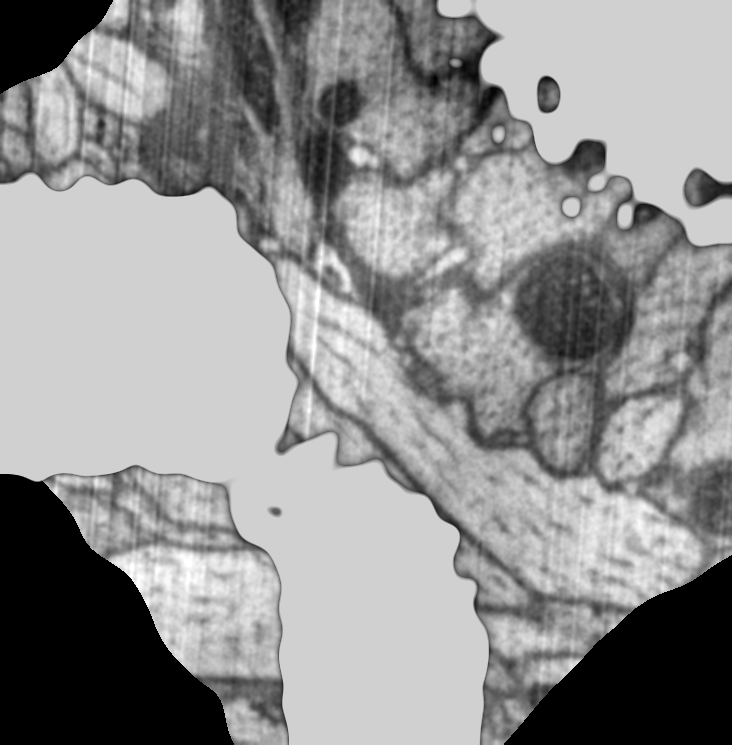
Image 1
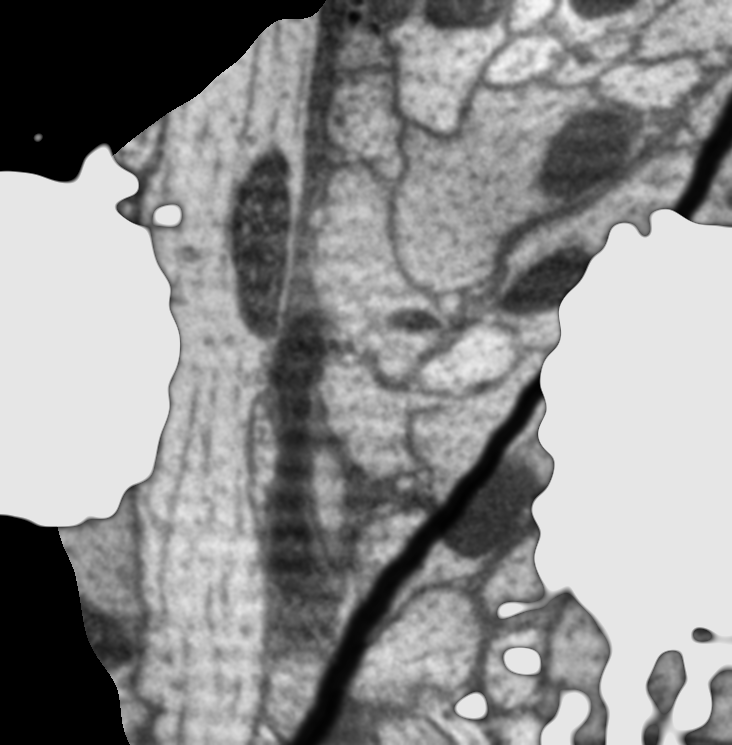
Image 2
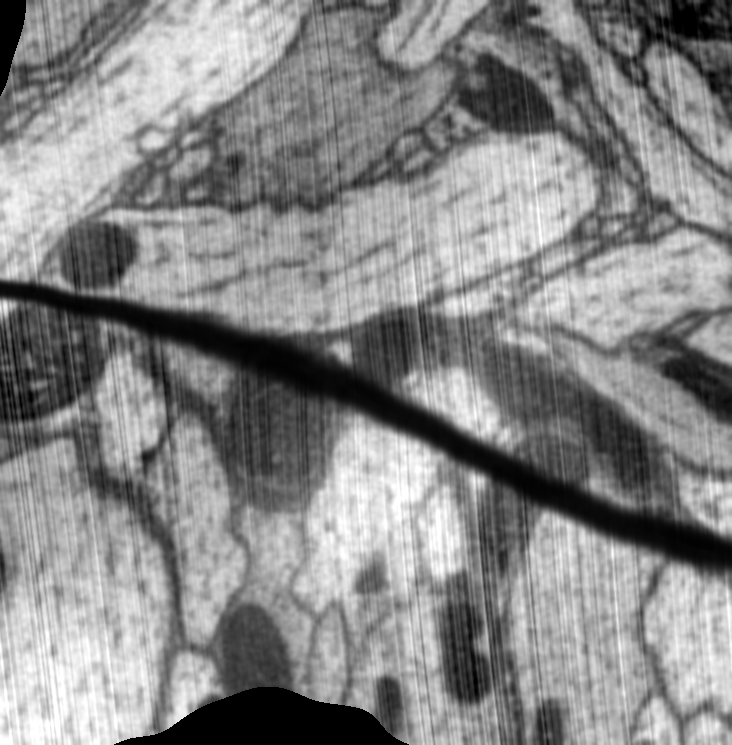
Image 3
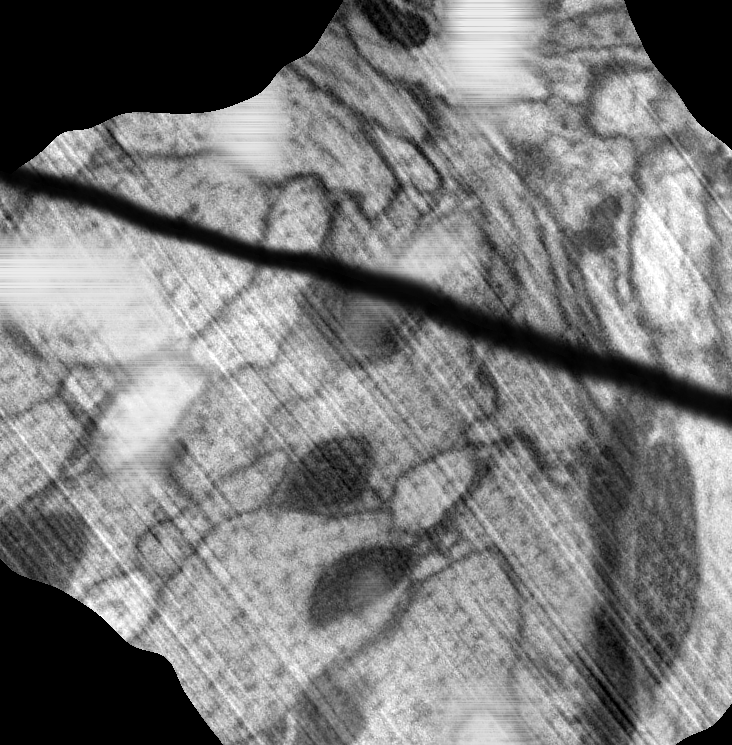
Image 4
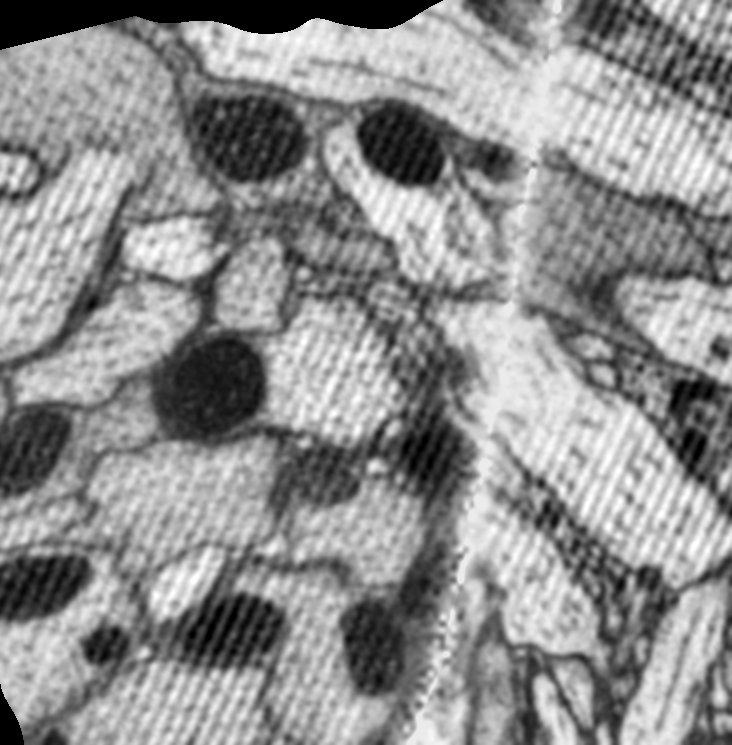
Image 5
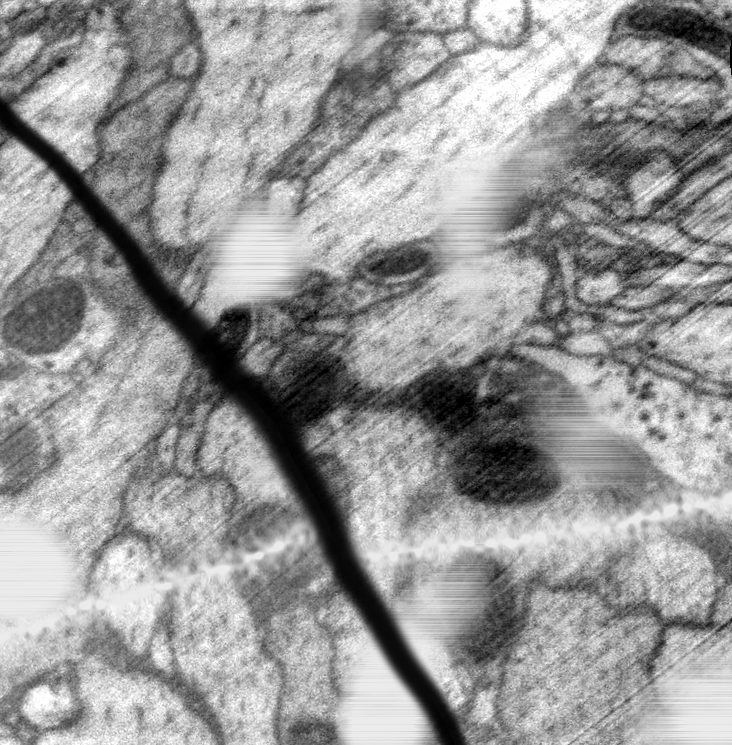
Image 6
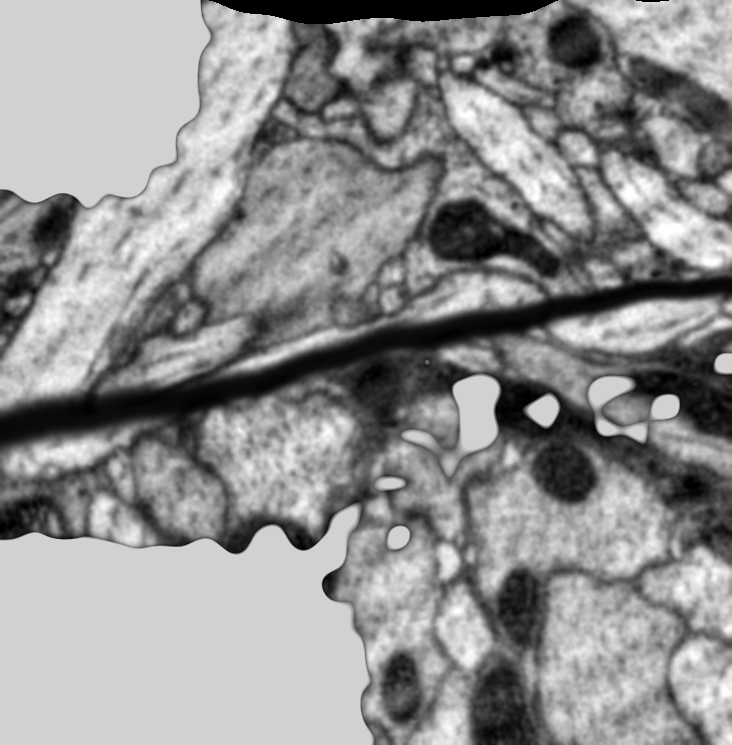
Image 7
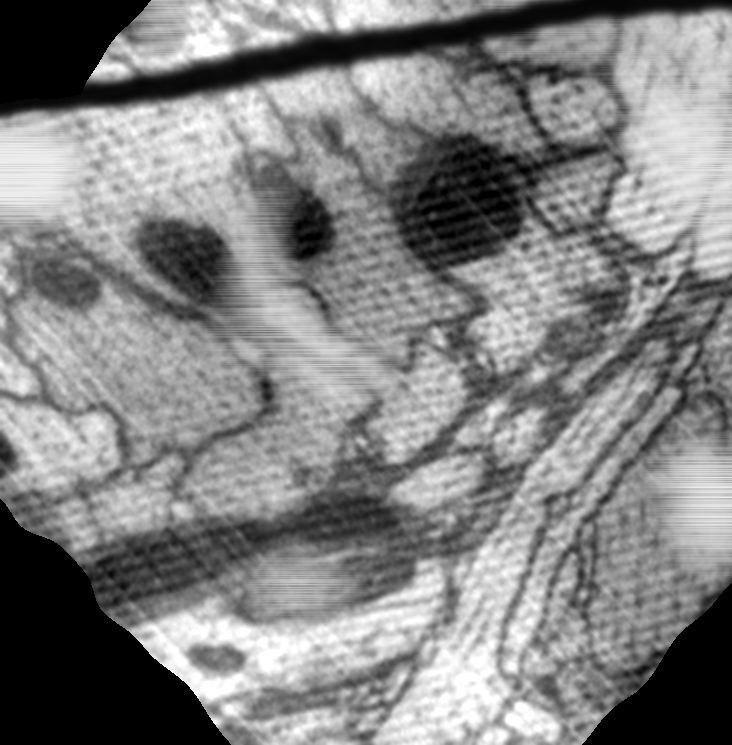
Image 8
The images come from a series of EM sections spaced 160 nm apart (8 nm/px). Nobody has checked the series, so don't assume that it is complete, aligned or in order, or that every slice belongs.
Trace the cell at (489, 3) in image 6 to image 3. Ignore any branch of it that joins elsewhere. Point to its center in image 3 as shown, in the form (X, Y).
(684, 93)

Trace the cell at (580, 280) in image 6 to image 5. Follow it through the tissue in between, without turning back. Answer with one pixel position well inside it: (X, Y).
(564, 739)

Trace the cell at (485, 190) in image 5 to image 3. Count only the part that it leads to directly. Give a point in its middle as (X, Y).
(189, 167)

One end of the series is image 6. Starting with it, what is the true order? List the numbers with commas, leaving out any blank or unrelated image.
6, 5, 3, 7, 1, 8, 4, 2

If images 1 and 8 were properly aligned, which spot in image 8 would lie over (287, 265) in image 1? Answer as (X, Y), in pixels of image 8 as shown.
(460, 483)

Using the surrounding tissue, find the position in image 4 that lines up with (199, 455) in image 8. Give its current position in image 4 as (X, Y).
(506, 656)

